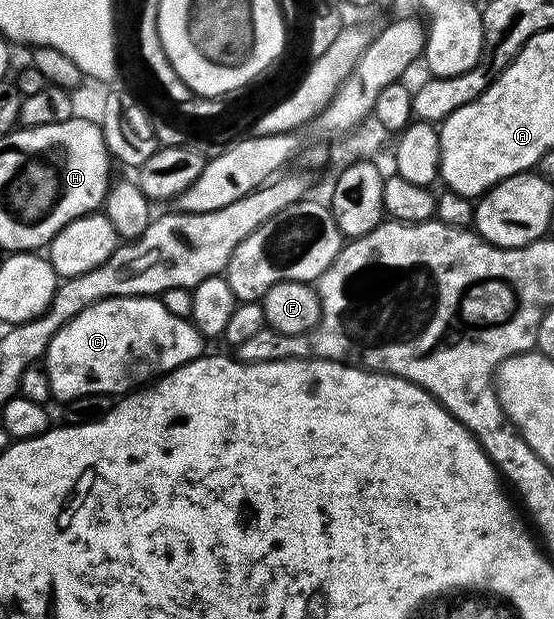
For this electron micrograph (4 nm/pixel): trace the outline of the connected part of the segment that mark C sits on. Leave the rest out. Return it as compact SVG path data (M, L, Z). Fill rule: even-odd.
M135 295L129 299L104 299L74 316L50 341L46 370L52 399L80 399L83 395L123 396L161 373L177 371L182 364L201 358L206 351L204 342L205 336L194 322L174 317L159 298Z

